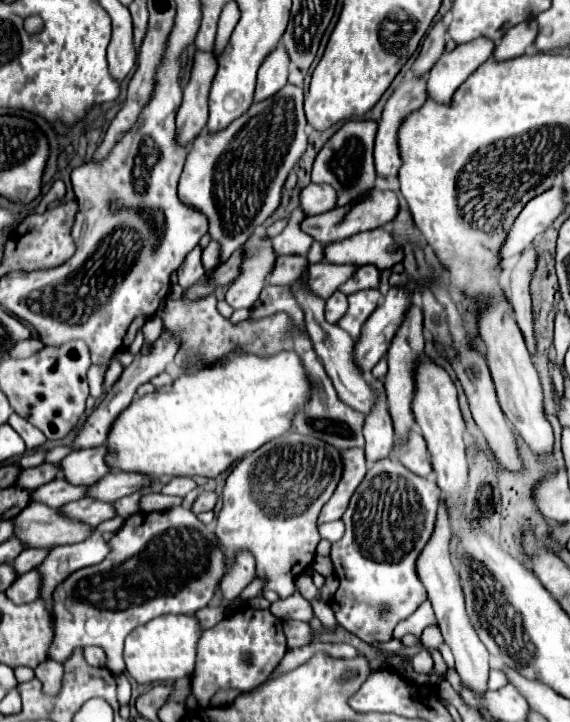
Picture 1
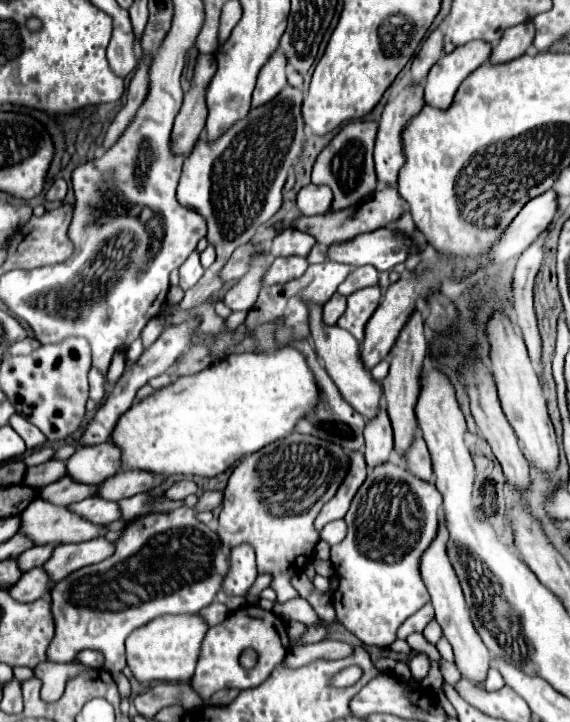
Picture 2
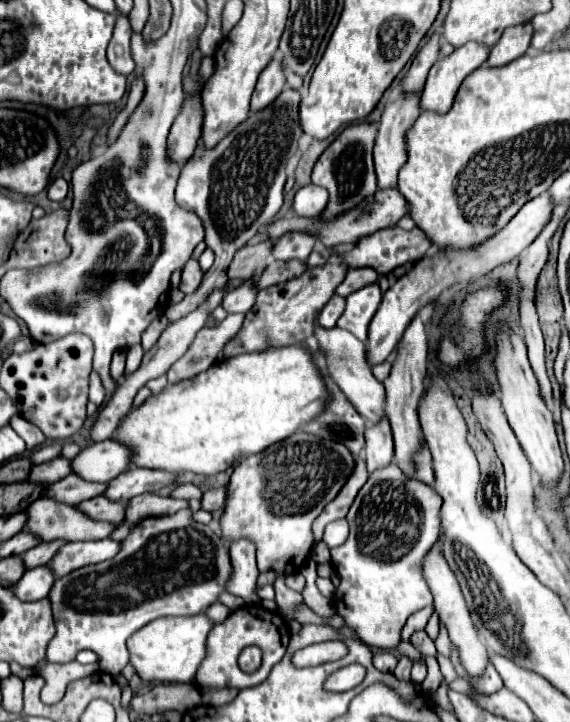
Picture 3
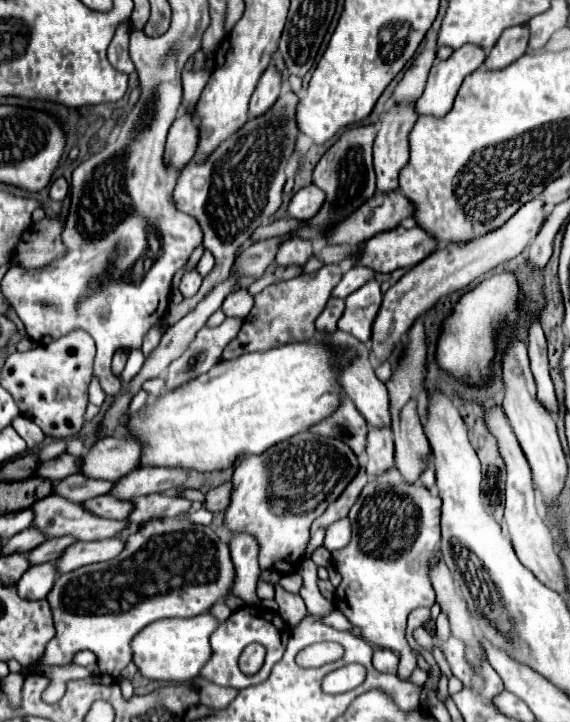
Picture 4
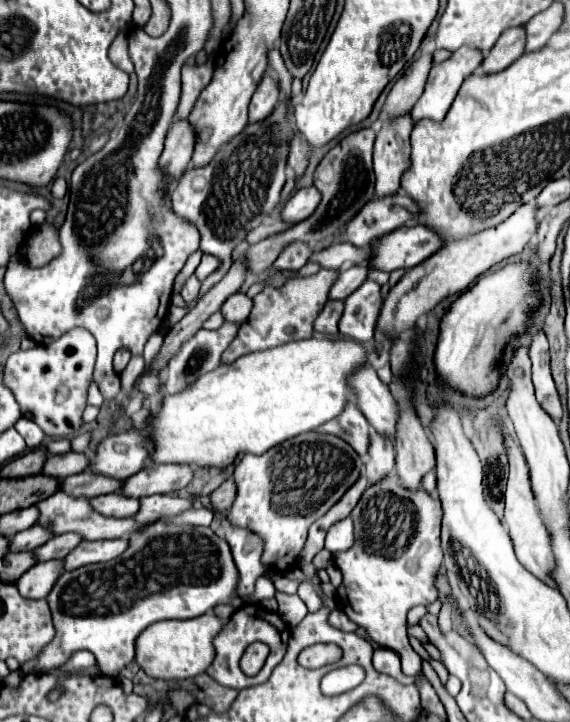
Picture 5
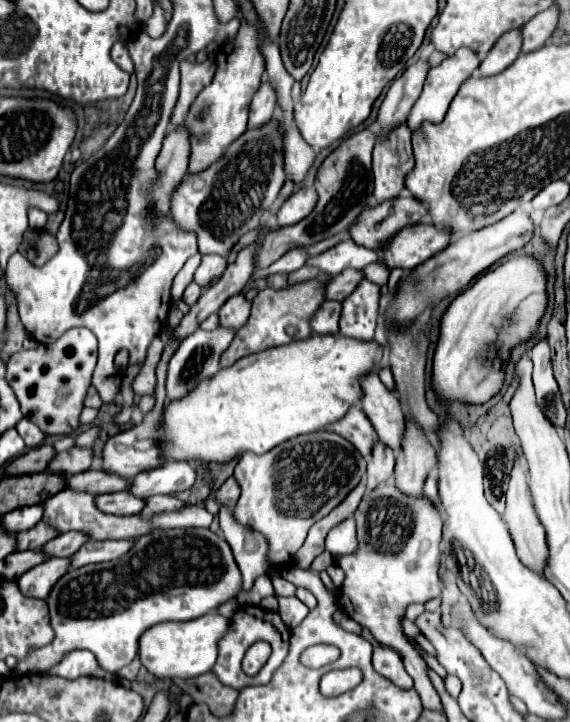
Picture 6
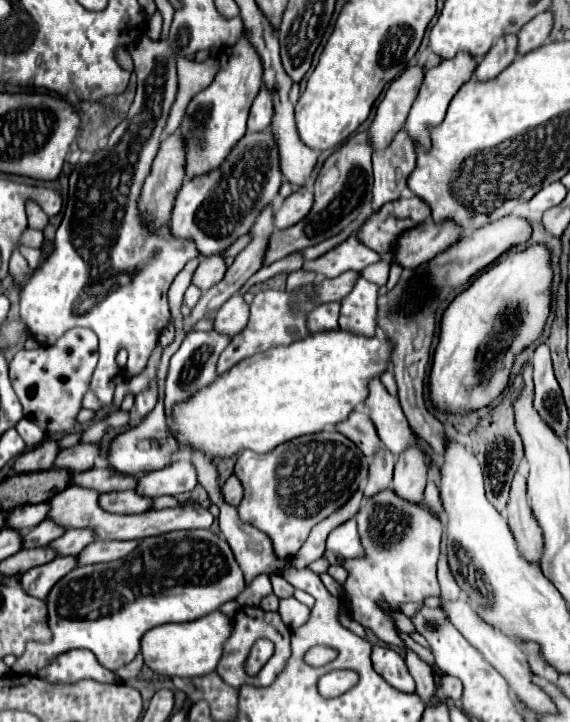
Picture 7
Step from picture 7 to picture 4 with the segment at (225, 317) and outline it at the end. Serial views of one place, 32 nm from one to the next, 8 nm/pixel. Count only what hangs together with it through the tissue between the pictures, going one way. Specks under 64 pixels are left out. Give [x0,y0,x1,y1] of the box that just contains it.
[222,288,254,318]

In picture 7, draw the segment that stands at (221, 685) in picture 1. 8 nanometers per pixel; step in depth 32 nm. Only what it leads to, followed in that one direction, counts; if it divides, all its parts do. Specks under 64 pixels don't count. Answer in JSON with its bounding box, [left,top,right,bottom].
[216,606,290,688]

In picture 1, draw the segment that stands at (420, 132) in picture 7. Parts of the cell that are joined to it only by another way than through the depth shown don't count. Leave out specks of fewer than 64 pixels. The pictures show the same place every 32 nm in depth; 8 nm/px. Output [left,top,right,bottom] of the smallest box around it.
[428,36,494,104]

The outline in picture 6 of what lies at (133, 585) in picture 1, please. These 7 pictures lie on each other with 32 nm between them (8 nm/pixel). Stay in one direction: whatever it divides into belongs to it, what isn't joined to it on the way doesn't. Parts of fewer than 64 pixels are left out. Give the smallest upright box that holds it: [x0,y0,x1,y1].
[16,528,242,676]

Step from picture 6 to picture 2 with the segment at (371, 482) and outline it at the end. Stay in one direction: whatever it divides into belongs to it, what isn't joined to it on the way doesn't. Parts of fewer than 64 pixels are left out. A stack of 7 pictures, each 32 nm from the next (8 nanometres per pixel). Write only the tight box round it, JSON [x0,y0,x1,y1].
[364,404,394,468]

